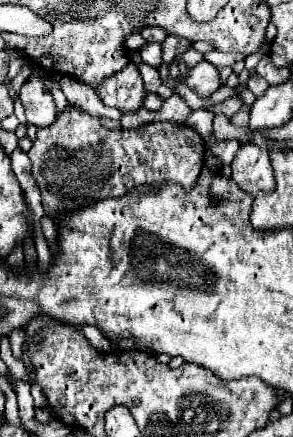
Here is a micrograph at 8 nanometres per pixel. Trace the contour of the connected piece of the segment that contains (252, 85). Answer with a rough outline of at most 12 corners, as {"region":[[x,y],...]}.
{"region":[[251,74],[247,80],[247,88],[259,98],[265,94],[269,84]]}

